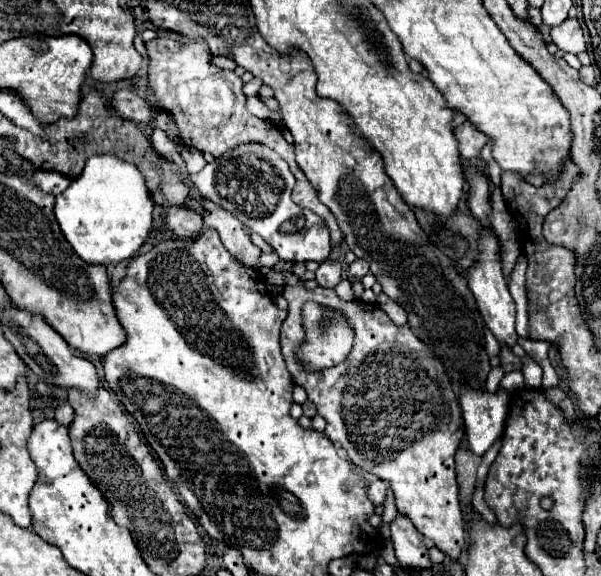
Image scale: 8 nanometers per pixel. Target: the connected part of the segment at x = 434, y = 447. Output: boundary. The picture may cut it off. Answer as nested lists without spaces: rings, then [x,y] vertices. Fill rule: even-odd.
[[[285,286],[283,294],[289,302],[289,316],[283,322],[283,330],[281,330],[281,350],[293,382],[297,382],[307,390],[309,400],[315,404],[317,412],[327,420],[325,436],[341,444],[347,450],[349,460],[353,464],[361,466],[365,472],[371,472],[381,480],[391,482],[397,510],[401,514],[407,514],[415,524],[415,528],[425,538],[433,540],[433,544],[441,552],[457,560],[463,548],[467,546],[467,522],[461,512],[459,487],[455,480],[455,452],[465,434],[465,426],[463,426],[461,410],[457,412],[459,398],[453,392],[451,380],[445,374],[443,364],[435,358],[435,354],[431,354],[431,350],[427,350],[427,346],[411,332],[409,326],[393,324],[393,320],[375,304],[367,304],[363,300],[345,302],[337,296],[335,290],[321,286],[317,286],[315,290],[305,290],[301,286],[293,286],[293,288]],[[309,300],[323,304],[327,308],[341,308],[355,330],[355,344],[347,360],[333,368],[323,368],[317,372],[305,370],[297,358],[299,348],[305,344],[301,310],[303,304]]]

